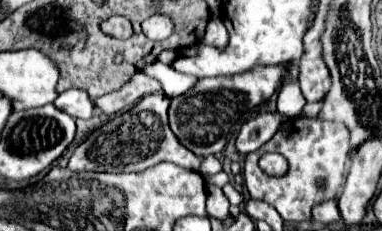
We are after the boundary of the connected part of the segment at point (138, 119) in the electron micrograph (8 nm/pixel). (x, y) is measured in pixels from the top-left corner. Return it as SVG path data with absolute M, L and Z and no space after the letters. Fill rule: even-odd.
M163 93L145 95L131 111L117 115L103 127L95 129L71 155L69 169L81 171L107 171L107 173L123 173L123 171L145 171L161 161L171 161L183 169L199 171L199 157L193 155L187 147L183 147L167 121L169 99Z

